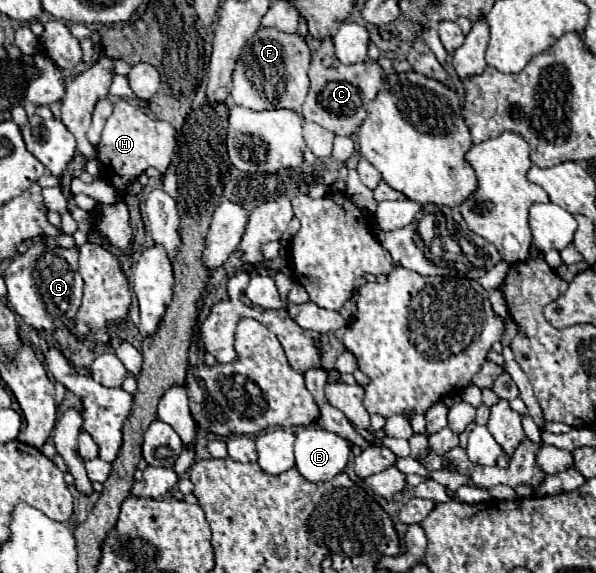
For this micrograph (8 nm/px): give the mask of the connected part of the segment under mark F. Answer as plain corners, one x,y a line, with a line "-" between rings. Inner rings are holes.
260,27
244,45
232,77
232,101
236,105
262,109
292,109
300,115
300,107
308,93
308,67
312,53
298,33
284,33

